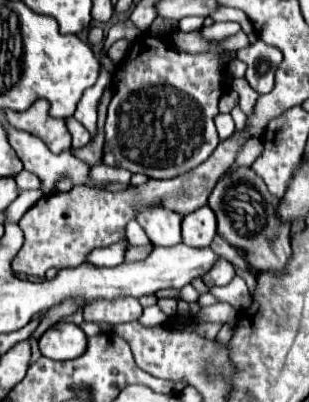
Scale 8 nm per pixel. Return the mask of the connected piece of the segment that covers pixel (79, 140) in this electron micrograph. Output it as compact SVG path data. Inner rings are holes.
M73 116L67 118L65 122L67 122L67 130L69 130L71 136L73 136L73 148L81 148L81 146L89 144L89 140L91 140L89 132L87 132L87 130L85 130Z

